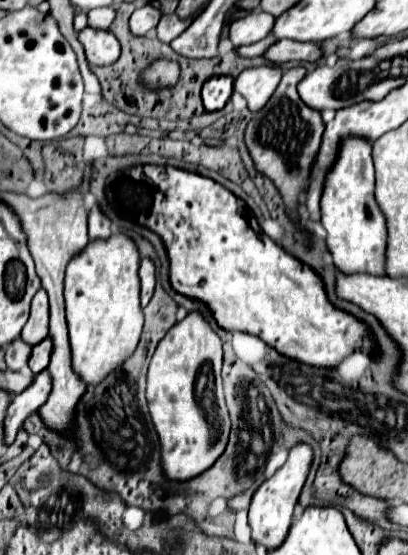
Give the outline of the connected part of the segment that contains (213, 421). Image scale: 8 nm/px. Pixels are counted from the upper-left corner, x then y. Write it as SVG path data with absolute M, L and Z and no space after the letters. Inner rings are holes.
M199 312L187 314L187 318L175 324L159 342L147 372L147 404L151 420L159 434L161 470L167 480L187 482L189 478L207 472L207 468L211 468L211 464L219 460L223 448L227 446L227 436L231 430L231 418L225 404L221 380L221 338L211 330L207 320L203 320Z

